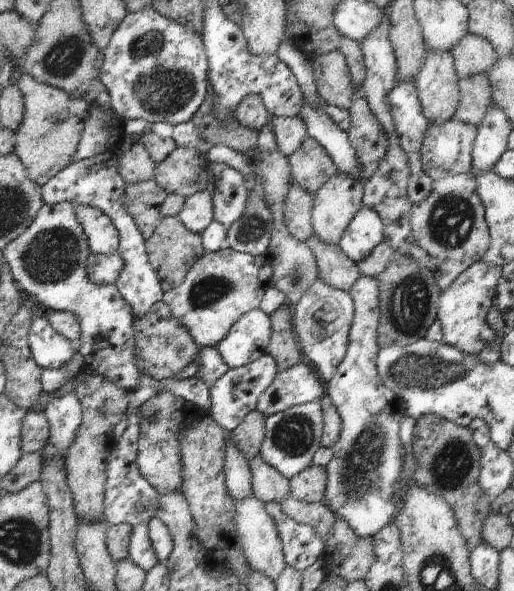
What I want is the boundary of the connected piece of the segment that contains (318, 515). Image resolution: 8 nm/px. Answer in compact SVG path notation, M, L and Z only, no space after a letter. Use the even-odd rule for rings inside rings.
M292 494L281 502L282 511L295 522L309 525L324 542L328 539L336 521L335 514L323 503L306 503L297 500Z

